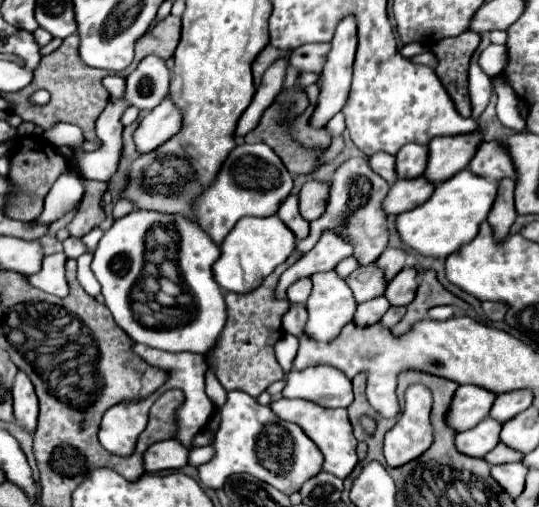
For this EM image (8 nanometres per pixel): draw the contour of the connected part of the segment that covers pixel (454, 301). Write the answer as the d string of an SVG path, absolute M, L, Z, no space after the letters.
M428 270L424 276L422 276L422 282L418 286L418 292L416 292L416 298L406 306L406 314L404 318L392 328L392 334L394 336L402 336L406 334L412 324L416 324L418 320L424 320L426 318L426 312L434 306L444 306L444 304L450 304L450 306L458 306L458 308L468 308L466 302L458 300L456 296L452 296L450 292L446 292L440 282L436 280L436 274L432 270Z

